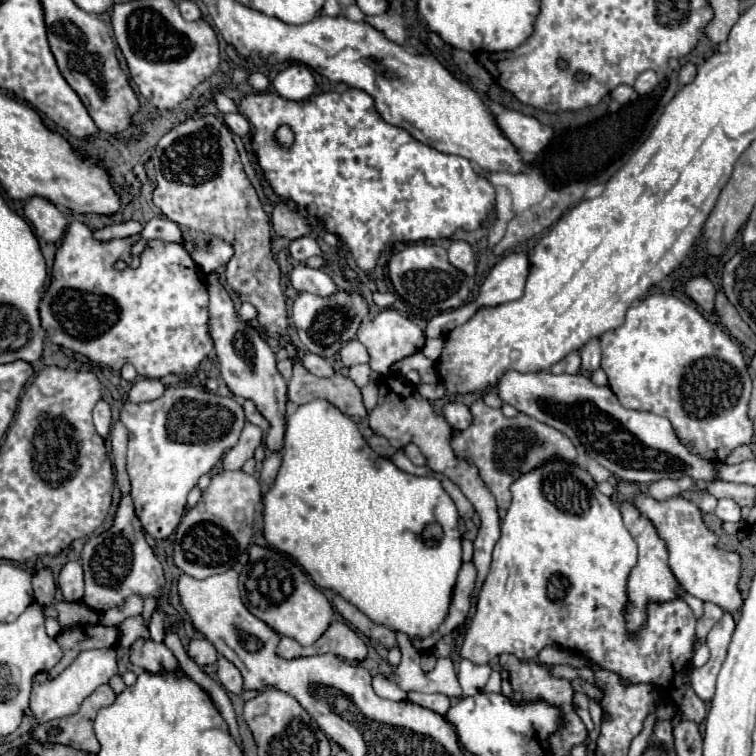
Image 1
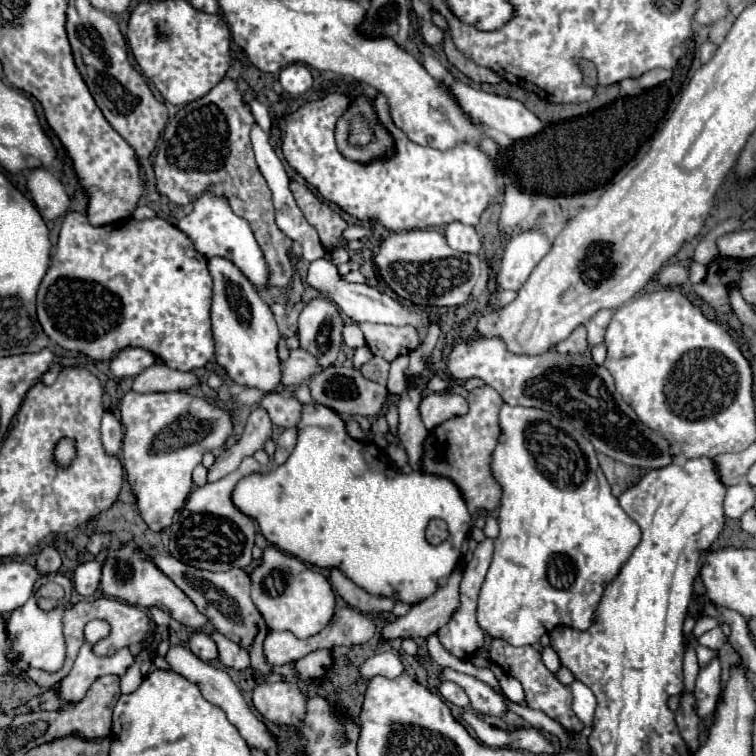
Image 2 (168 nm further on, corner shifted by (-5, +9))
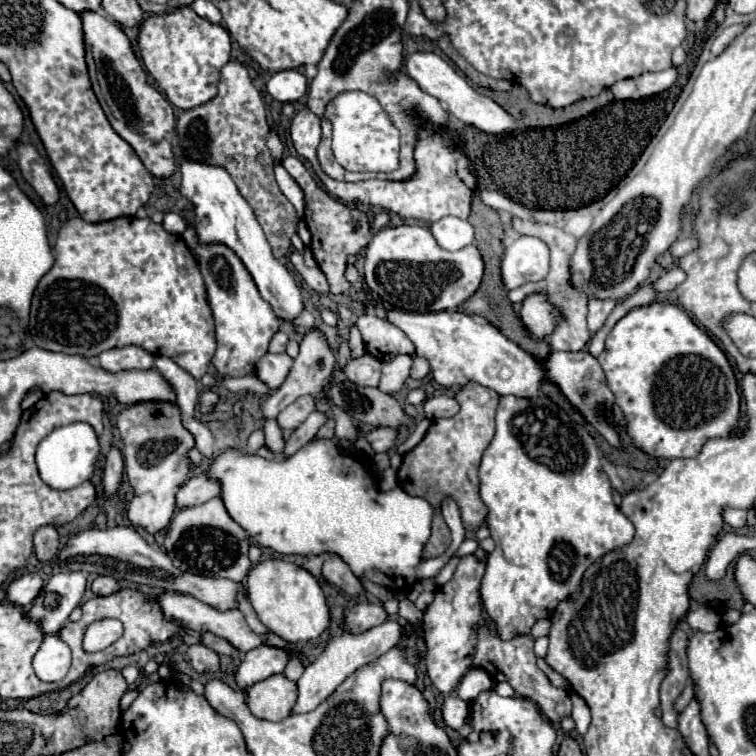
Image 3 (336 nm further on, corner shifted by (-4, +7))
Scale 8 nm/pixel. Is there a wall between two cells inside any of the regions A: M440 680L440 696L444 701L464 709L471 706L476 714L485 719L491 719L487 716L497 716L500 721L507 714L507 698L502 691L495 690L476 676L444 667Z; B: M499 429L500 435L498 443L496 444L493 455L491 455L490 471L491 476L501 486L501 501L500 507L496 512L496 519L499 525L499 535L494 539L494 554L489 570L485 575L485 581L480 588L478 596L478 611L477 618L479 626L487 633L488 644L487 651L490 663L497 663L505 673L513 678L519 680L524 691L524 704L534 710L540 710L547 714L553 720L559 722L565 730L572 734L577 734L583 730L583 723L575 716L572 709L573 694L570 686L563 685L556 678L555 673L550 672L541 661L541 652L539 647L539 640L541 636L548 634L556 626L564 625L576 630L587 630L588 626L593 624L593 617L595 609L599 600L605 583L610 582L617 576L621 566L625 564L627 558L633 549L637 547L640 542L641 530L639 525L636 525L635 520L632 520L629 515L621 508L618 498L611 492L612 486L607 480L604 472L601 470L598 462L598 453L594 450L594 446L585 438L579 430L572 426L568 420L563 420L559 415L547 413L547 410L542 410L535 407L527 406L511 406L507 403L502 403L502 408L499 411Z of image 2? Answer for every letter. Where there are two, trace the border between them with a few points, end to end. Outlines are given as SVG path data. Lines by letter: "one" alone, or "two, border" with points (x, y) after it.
A: two, border (442, 681), (454, 681), (469, 698), (469, 705)
B: two, border (489, 639), (499, 637), (512, 645), (535, 644), (538, 646)

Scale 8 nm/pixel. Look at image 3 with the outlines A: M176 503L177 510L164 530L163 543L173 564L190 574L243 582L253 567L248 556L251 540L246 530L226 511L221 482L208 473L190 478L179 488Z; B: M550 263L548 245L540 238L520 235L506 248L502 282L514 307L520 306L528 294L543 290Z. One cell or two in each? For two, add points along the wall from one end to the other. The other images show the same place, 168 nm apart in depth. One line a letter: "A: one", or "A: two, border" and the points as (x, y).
A: two, border (220, 495), (217, 494), (201, 503), (177, 509)
B: two, border (543, 282), (527, 282), (507, 291)

